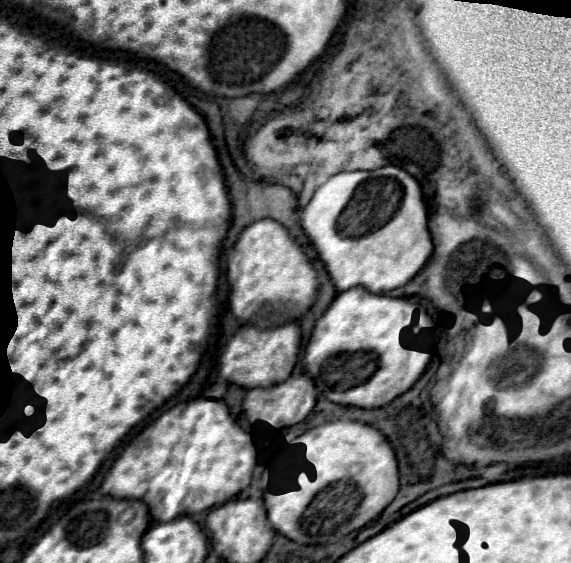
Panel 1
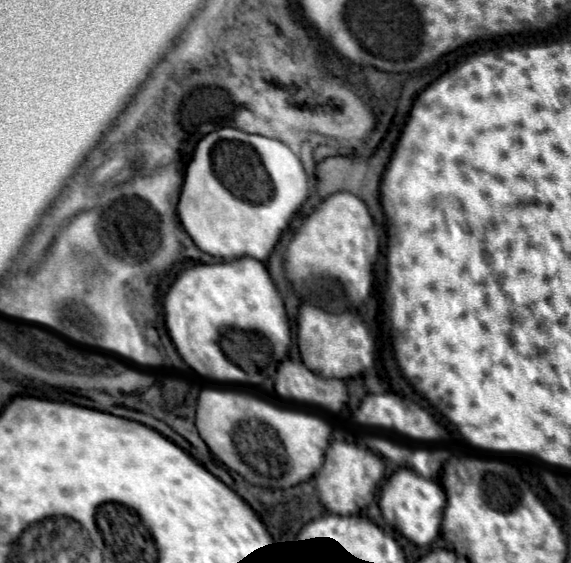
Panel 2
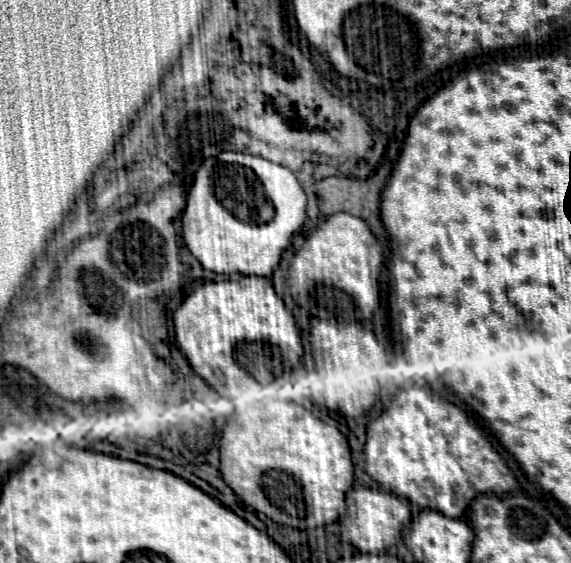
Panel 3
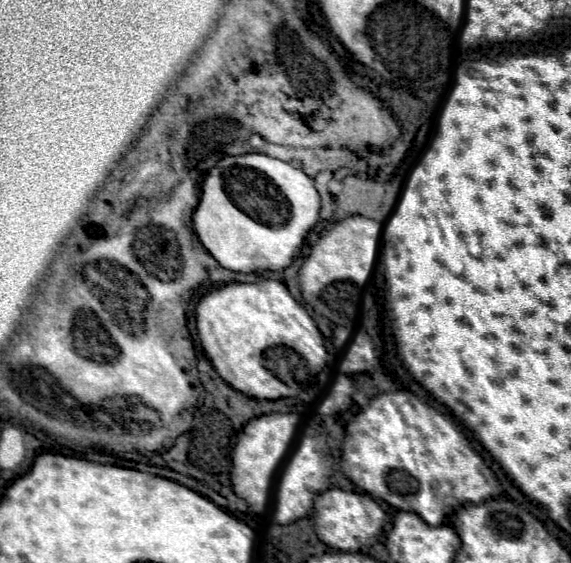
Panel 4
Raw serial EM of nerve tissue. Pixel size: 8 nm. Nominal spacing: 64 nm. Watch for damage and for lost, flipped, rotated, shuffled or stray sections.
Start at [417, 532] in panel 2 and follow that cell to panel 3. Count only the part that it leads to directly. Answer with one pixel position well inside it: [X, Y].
[443, 544]

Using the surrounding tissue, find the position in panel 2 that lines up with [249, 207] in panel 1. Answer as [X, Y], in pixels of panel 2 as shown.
[363, 180]

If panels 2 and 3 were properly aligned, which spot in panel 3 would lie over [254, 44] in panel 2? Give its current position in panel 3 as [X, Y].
[249, 67]

